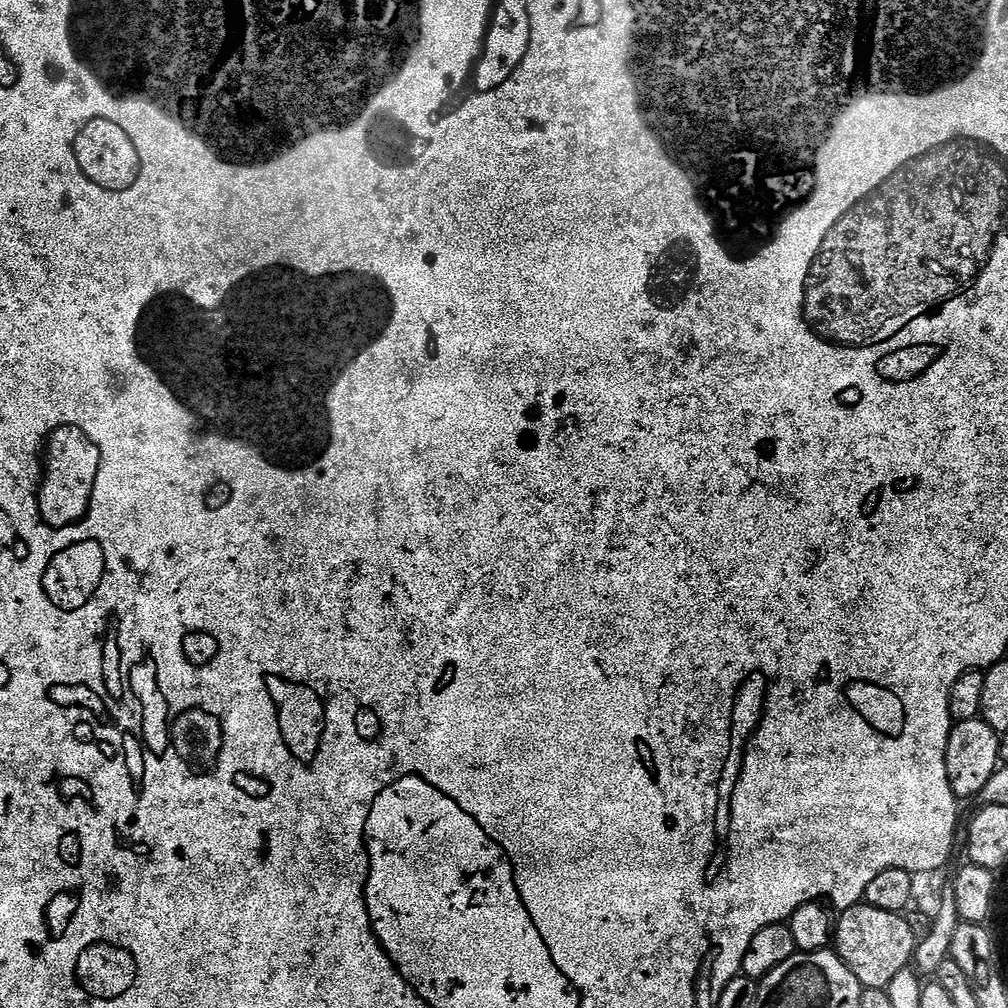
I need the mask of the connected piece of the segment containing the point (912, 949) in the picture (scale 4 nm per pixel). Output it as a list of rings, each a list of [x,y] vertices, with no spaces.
[[[866,902],[855,904],[853,908],[845,908],[839,913],[834,924],[834,950],[844,959],[846,966],[858,978],[858,982],[865,988],[887,989],[890,982],[894,982],[900,976],[903,968],[913,963],[916,955],[918,934],[904,921],[905,917],[899,912],[887,912],[878,910]]]

